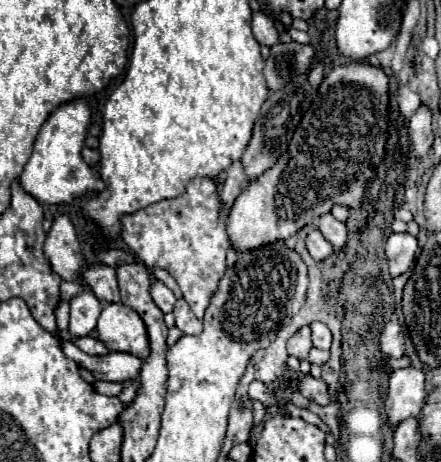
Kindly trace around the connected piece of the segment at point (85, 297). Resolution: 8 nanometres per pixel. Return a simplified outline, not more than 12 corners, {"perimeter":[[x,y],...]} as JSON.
{"perimeter":[[92,290],[70,300],[70,334],[88,336],[102,304]]}

